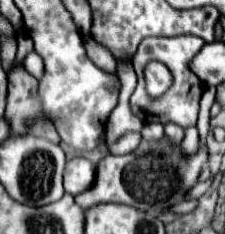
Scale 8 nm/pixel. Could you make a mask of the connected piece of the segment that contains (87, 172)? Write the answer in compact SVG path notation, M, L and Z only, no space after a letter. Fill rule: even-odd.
M73 158L65 166L65 192L71 196L77 196L91 188L95 180L95 166L85 158Z

